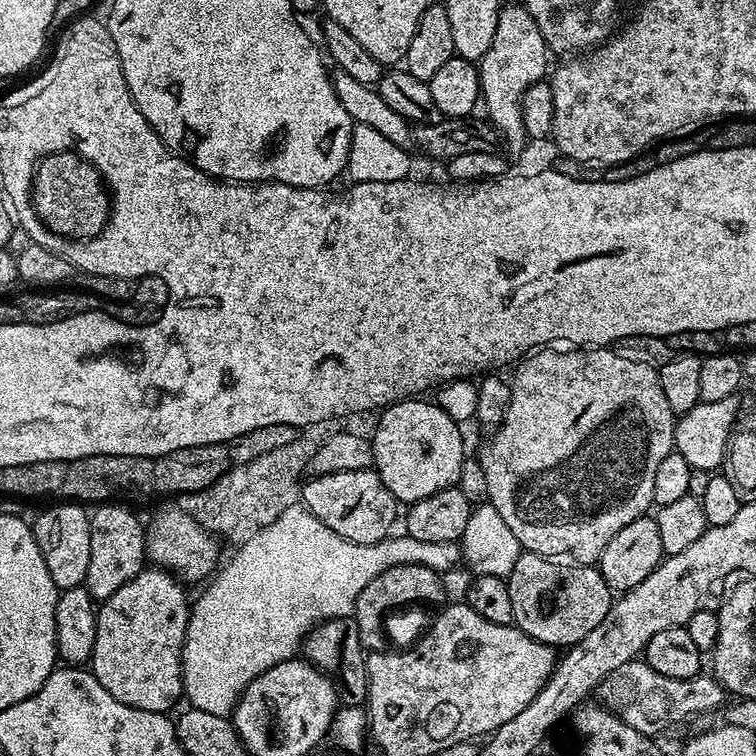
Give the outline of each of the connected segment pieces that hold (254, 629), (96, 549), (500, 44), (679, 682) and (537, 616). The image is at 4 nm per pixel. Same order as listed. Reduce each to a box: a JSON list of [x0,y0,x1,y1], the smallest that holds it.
[[182,506,462,716],[83,502,146,602],[478,3,549,152],[598,658,726,738],[506,551,614,644]]

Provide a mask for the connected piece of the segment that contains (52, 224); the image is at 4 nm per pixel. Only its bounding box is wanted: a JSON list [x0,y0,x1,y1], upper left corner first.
[32,152,110,240]

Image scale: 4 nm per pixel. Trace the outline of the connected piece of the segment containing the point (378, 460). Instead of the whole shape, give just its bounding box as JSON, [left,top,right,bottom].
[372,398,466,505]

